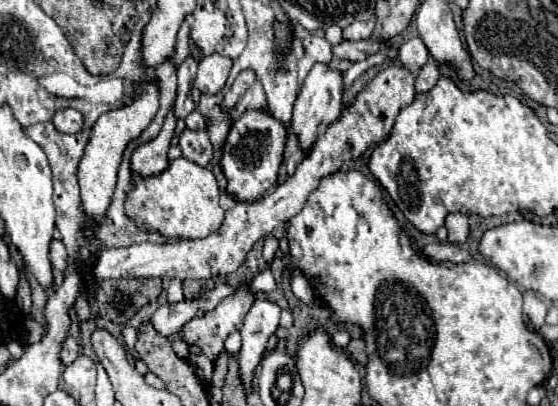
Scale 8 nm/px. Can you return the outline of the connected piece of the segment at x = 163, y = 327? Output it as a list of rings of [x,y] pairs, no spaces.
[[[181,301],[175,305],[161,305],[149,319],[149,323],[153,325],[153,329],[163,335],[163,337],[171,337],[175,335],[183,323],[187,323],[189,319],[193,319],[197,315],[199,303],[197,301]]]

